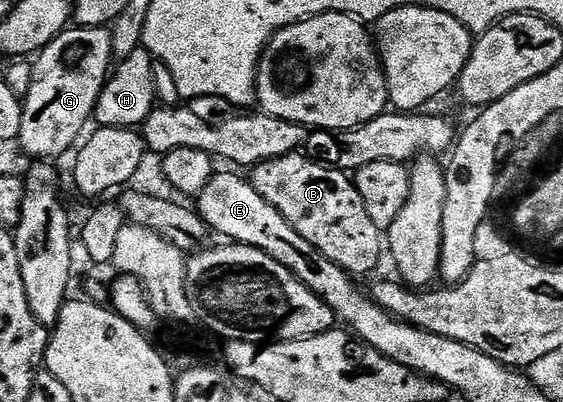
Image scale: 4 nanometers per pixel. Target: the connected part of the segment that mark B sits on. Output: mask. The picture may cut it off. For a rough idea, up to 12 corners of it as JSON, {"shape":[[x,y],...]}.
{"shape":[[305,153],[252,173],[304,241],[354,277],[384,235],[358,186]]}

